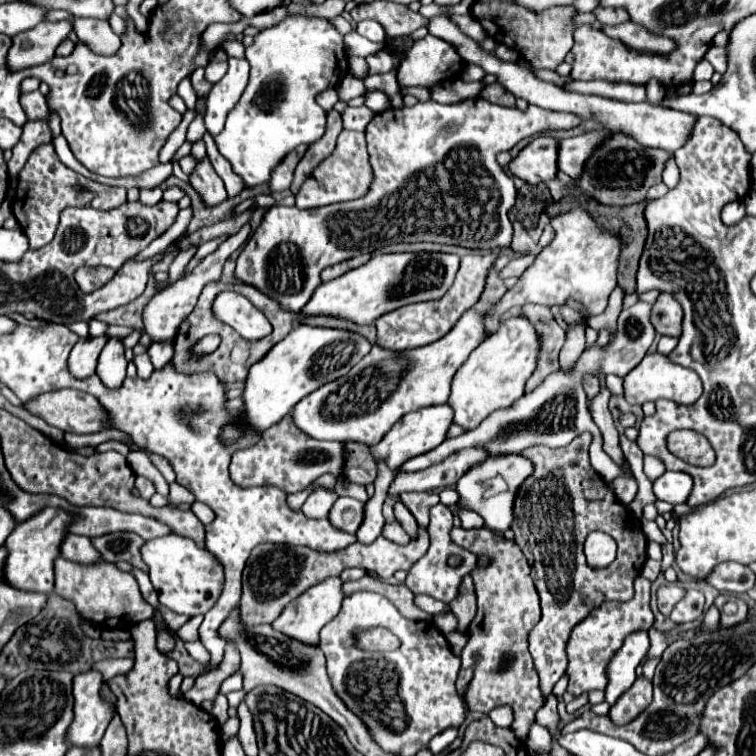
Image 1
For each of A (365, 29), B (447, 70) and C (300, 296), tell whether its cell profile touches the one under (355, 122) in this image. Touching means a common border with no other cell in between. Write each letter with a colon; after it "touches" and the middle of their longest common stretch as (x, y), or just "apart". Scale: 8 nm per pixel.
A: apart
B: apart
C: touches (368, 122)

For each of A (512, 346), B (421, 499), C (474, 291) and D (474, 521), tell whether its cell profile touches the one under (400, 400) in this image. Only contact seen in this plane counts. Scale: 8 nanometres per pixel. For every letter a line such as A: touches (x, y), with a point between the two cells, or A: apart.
A: touches (461, 365)
B: apart
C: touches (426, 344)
D: apart

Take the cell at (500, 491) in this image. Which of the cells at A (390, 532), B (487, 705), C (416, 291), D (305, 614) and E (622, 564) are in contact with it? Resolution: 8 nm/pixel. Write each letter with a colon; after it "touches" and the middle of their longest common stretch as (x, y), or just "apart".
A: apart
B: touches (493, 530)
C: apart
D: apart
E: touches (519, 486)

